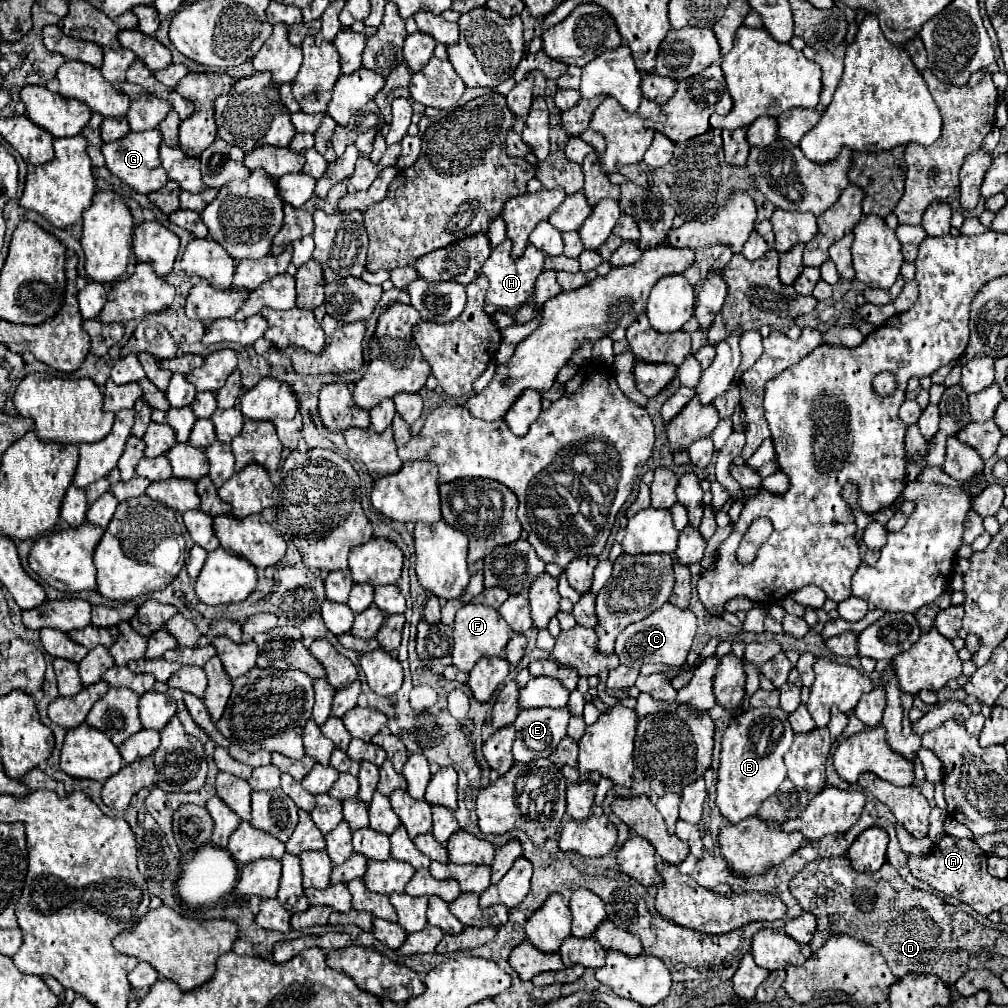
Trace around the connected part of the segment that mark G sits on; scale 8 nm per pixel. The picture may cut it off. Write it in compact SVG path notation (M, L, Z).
M158 129L138 131L138 133L130 131L120 141L112 141L112 143L104 143L102 145L102 153L106 157L106 167L116 177L120 177L124 183L128 183L134 191L138 191L138 193L158 191L168 181L168 175L160 167L160 159L158 159L158 147L160 147L160 143L162 143L162 137L160 137Z

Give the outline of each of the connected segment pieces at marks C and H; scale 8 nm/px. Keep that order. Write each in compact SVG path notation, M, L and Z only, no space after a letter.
M672 603L662 605L656 613L646 619L628 625L616 639L616 655L622 665L640 667L644 663L662 665L684 665L696 635L696 615L690 609L678 609Z
M506 239L504 243L500 243L492 251L492 255L486 259L486 263L482 267L482 273L490 281L490 287L488 287L488 293L486 293L486 303L510 309L510 307L518 307L518 305L530 301L532 289L534 289L536 279L542 273L542 269L544 269L544 253L540 253L540 249L536 249L532 243L528 243L524 255L518 257L518 259L512 259L510 257L510 241Z

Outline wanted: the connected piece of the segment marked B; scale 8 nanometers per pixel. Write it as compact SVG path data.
M756 707L730 719L722 737L716 783L716 805L730 823L740 823L746 817L756 815L760 803L776 793L786 779L786 763L782 757L790 749L792 739L794 733L788 725L788 713L780 707Z

